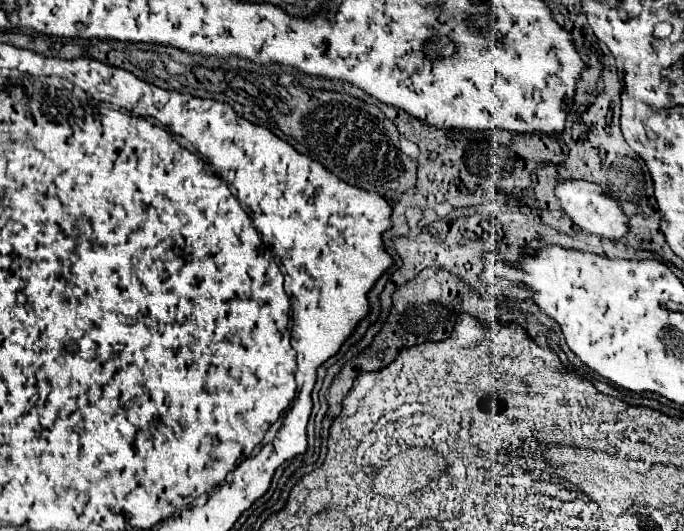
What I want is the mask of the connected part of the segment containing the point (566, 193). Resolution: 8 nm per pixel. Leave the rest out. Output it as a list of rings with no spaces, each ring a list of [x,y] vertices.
[[[566,180],[566,182],[558,184],[556,196],[560,198],[564,212],[572,218],[572,222],[588,234],[608,238],[608,240],[620,240],[630,230],[630,222],[628,222],[628,216],[624,214],[624,210],[598,184],[584,182],[584,180]]]

